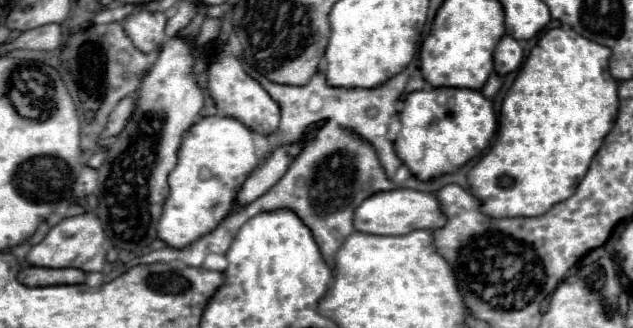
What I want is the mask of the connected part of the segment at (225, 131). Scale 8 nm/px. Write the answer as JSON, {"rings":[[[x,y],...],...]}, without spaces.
{"rings":[[[224,115],[198,119],[184,133],[178,163],[168,177],[170,195],[156,227],[158,237],[170,247],[186,247],[186,243],[194,243],[194,239],[210,233],[230,215],[238,187],[242,187],[246,175],[250,175],[258,163],[252,131],[246,125]]]}

